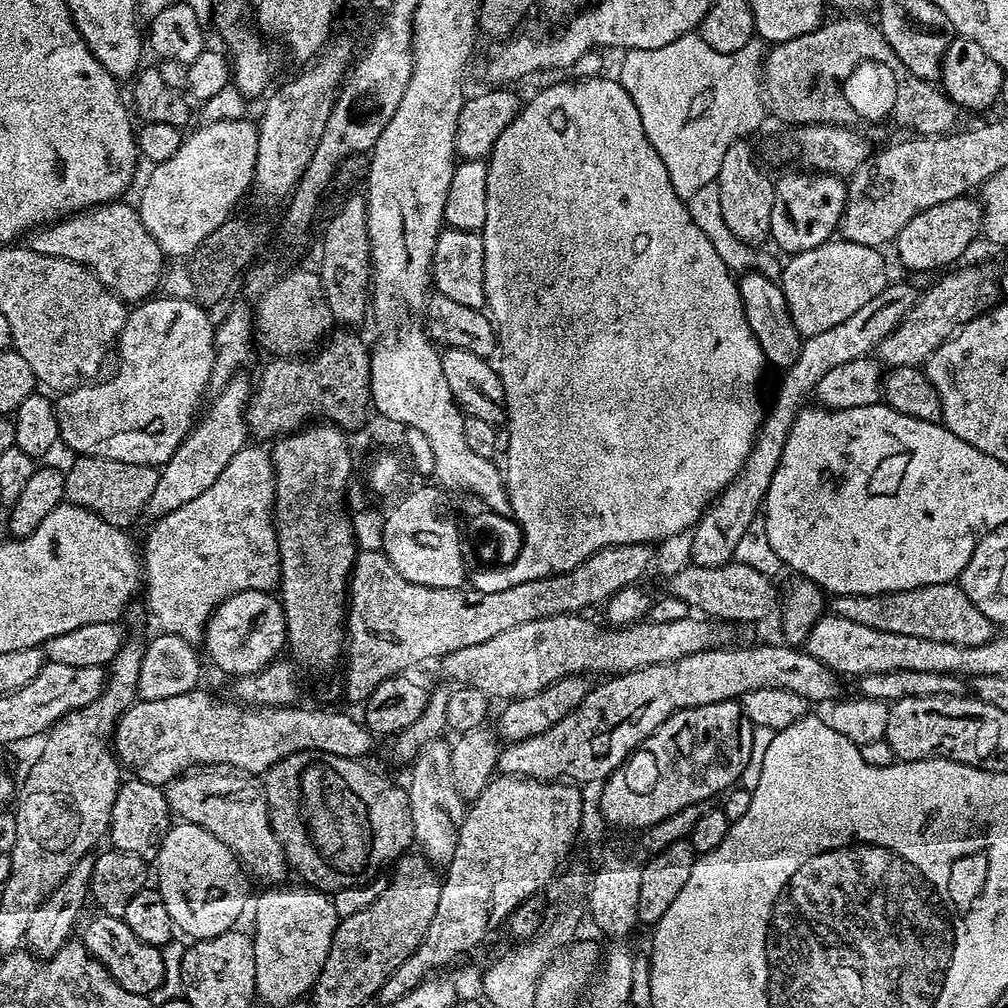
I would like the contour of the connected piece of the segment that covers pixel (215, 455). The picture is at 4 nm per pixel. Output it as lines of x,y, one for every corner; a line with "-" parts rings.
240,379
229,380
223,388
215,393
216,397
213,398
208,413
206,413
206,408
192,431
189,432
188,437
180,443
178,450
174,450
171,458
160,468
158,486
154,486
154,494
150,494
150,502
146,509
149,517
152,515
152,518
159,518
170,514
170,510
178,510
182,506
186,506
186,502
194,502
194,498
198,498
198,494
202,494
205,490
210,490
210,486
214,486
218,474
222,474
222,470
226,470
230,458
234,458
234,454
238,454
238,450
242,450
249,443
250,433
244,414
248,410
248,398
252,395
254,388
251,383
247,384
246,381

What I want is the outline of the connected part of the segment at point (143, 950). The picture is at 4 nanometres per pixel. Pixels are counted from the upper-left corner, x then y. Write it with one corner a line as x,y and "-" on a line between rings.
96,914
96,917
85,923
82,942
88,947
90,955
112,975
114,982
122,986
122,990
130,990
130,994
151,997
164,984
163,954
161,949
142,942
142,938
134,935
134,930
126,926
124,919
118,916

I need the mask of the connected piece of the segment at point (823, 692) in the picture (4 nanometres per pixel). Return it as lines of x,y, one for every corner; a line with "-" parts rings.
784,642
778,644
756,644
753,648
736,648
737,646
721,646
708,648
704,652
695,652
689,656
678,658
674,662
651,664
633,672
623,672
620,676
605,679
591,689
588,697
562,722
550,726
542,734
534,734
534,738
513,740
505,743
500,749
498,768
505,776
523,776
530,780
546,780
549,782
575,782
577,785
592,784
607,780
608,775
618,766
622,766
629,754
643,742
666,718
684,708
710,706
714,702
727,700
739,701
750,690
790,690
804,700
819,706
829,700
841,699
841,677
830,666
818,662
806,650
789,646

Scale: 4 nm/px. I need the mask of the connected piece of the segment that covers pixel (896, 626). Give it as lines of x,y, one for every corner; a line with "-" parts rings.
959,583
918,586
914,590
898,590
886,594
865,596
832,596
830,608
835,615
850,618
874,630
886,630
890,634
910,634
910,638
930,638
930,642
950,642
954,646
969,648
982,646
998,634
993,624
970,598
961,590

